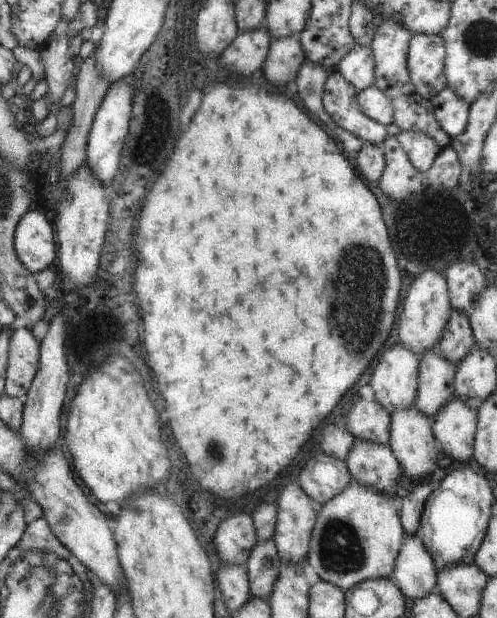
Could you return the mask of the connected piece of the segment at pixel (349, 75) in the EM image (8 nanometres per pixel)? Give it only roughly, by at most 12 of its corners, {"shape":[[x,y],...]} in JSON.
{"shape":[[370,47],[354,48],[337,69],[360,92],[374,85]]}

